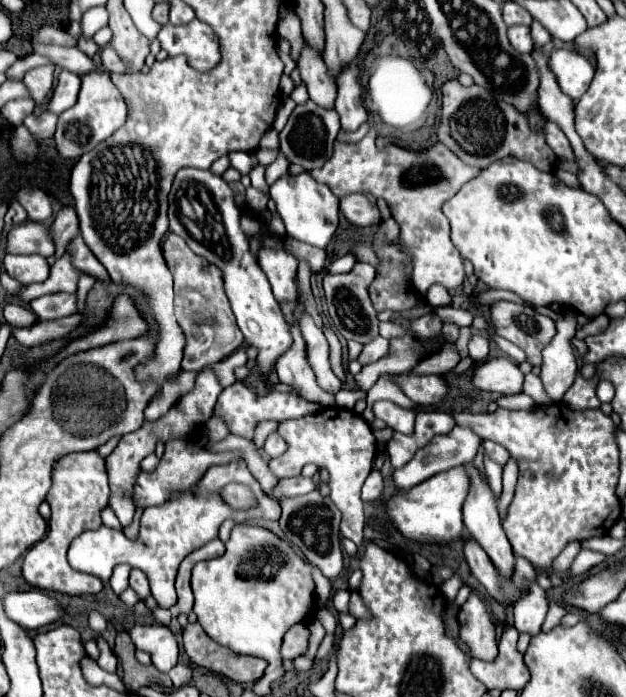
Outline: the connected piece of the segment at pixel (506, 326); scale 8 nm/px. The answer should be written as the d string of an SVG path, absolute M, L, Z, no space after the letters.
M497 301L489 311L495 333L521 347L527 355L527 361L539 367L543 361L541 351L555 337L555 321L531 307L511 301Z

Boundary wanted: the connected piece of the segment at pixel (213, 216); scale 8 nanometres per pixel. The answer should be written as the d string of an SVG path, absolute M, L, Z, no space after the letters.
M193 167L179 169L169 193L169 229L183 237L197 255L215 263L223 271L225 291L245 343L257 347L259 351L255 371L263 381L267 381L275 369L277 359L291 347L291 325L285 321L285 315L271 293L271 285L265 273L249 253L245 233L239 225L239 209L235 207L229 185L211 171Z

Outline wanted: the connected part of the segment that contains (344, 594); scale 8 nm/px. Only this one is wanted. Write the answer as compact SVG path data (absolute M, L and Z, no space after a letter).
M335 589L333 597L331 597L333 605L337 611L347 611L347 603L349 603L349 591L347 589Z

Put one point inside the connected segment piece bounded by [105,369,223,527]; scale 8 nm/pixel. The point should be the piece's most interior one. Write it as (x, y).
(189, 415)

